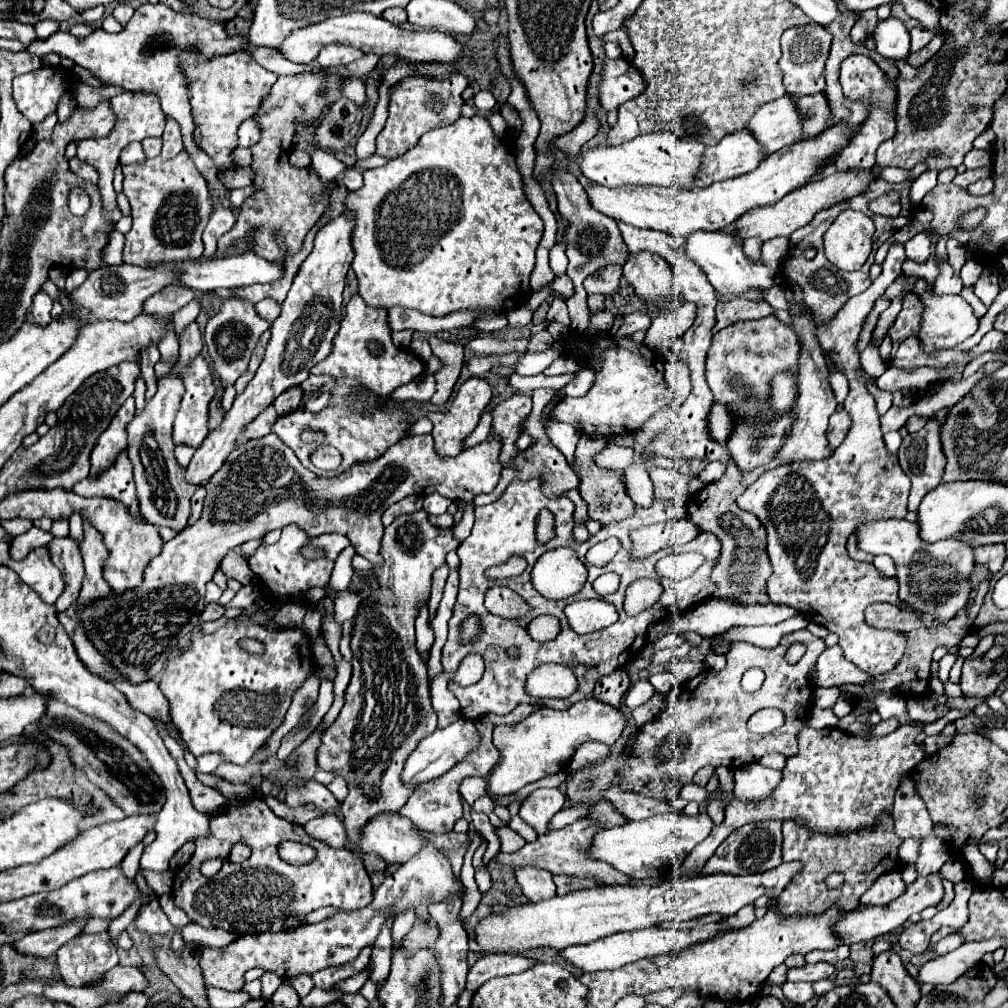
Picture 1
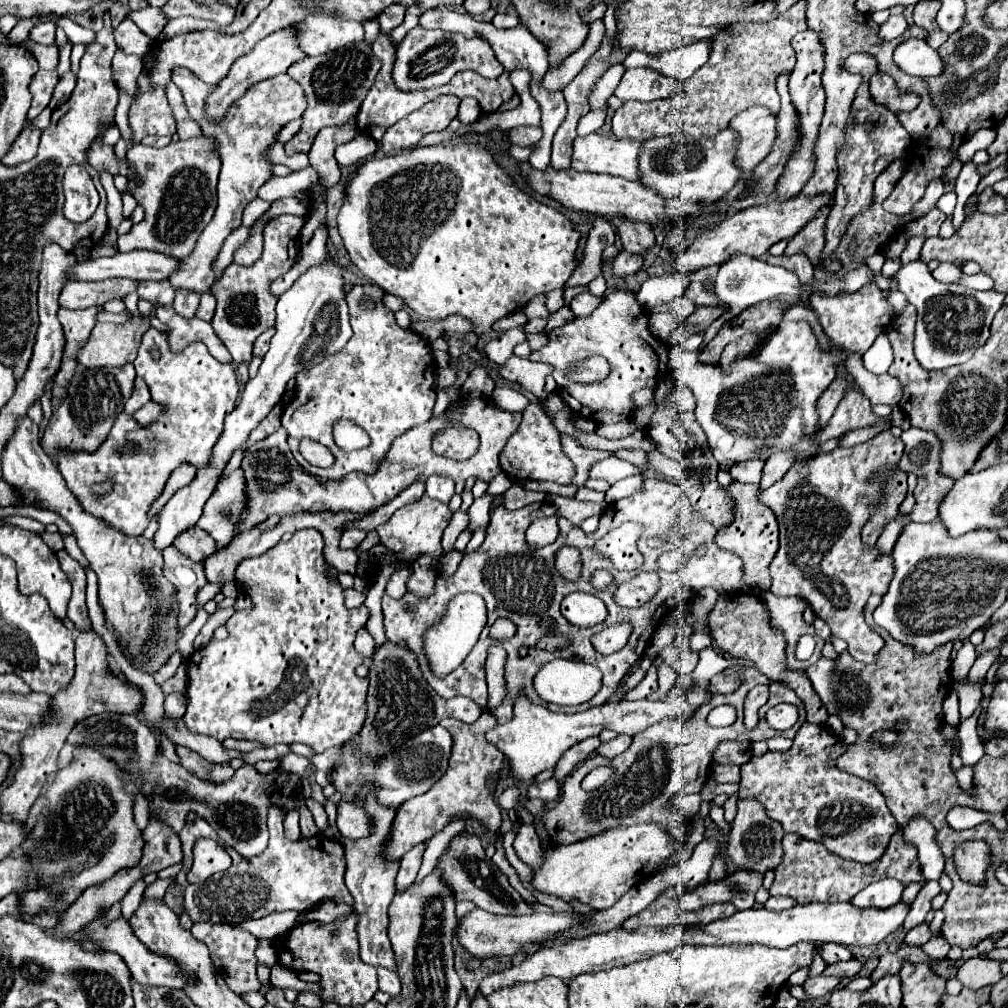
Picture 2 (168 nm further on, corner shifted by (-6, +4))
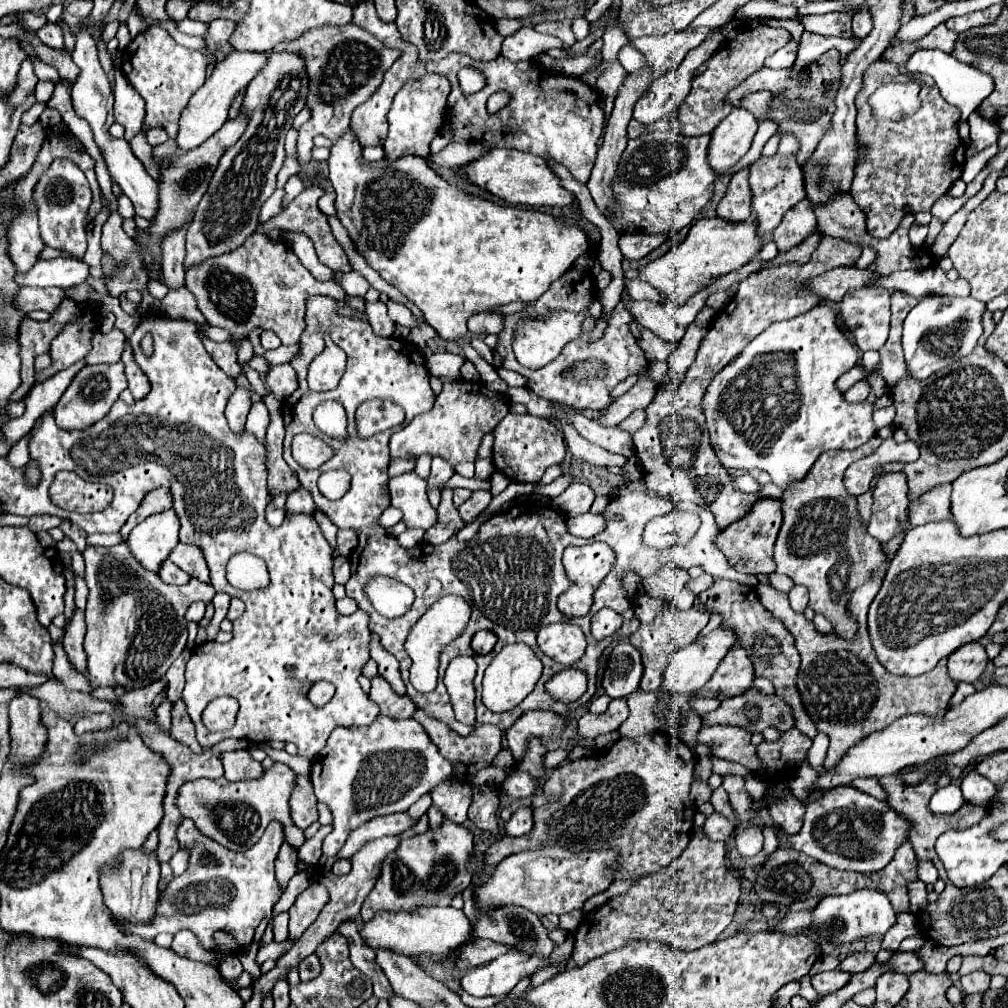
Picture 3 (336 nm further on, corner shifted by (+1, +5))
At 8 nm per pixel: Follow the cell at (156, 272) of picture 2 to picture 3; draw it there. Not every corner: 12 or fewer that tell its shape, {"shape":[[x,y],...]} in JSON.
{"shape":[[38,260],[18,286],[70,288],[88,278],[82,260]]}

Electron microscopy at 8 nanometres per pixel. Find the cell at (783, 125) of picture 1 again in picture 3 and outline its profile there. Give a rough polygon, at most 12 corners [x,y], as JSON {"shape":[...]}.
{"shape":[[732,110],[710,134],[708,162],[730,170],[752,146],[758,122]]}

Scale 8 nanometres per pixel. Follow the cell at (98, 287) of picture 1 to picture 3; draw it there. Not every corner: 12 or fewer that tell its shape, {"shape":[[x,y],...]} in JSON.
{"shape":[[18,288],[14,306],[54,312],[62,300],[60,288]]}

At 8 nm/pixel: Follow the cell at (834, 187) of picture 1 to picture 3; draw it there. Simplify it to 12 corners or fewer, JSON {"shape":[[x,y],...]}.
{"shape":[[702,218],[638,278],[668,308],[748,264],[756,222]]}

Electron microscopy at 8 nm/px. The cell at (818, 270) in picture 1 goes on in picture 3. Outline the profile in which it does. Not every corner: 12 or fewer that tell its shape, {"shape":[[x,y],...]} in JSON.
{"shape":[[847,292],[840,316],[856,346],[880,350],[890,328],[890,292]]}

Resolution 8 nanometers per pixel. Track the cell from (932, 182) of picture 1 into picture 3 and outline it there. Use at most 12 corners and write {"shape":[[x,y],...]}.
{"shape":[[918,50],[910,74],[928,74],[960,110],[958,126],[994,90],[990,74],[940,50]]}

